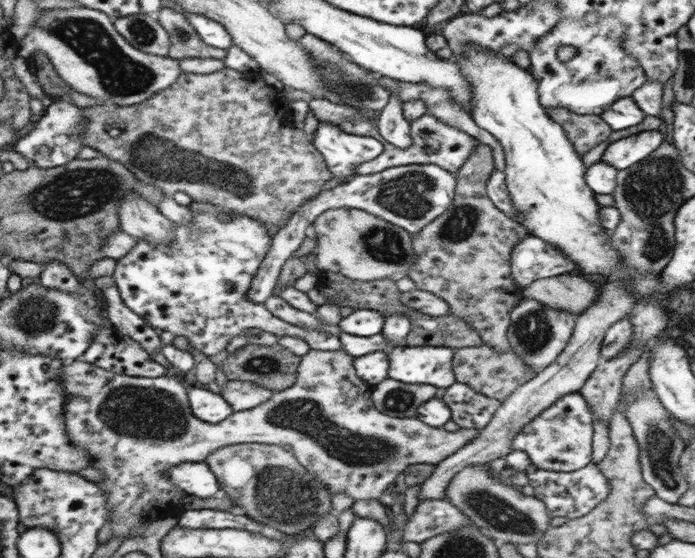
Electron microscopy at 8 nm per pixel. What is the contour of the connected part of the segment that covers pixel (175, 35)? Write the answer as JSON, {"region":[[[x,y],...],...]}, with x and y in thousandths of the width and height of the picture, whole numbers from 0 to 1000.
{"region":[[[235,13],[223,27],[226,38],[239,52],[245,66],[245,90],[240,100],[260,104],[312,104],[321,108],[325,86],[299,82],[273,43],[272,32],[260,20]]]}

